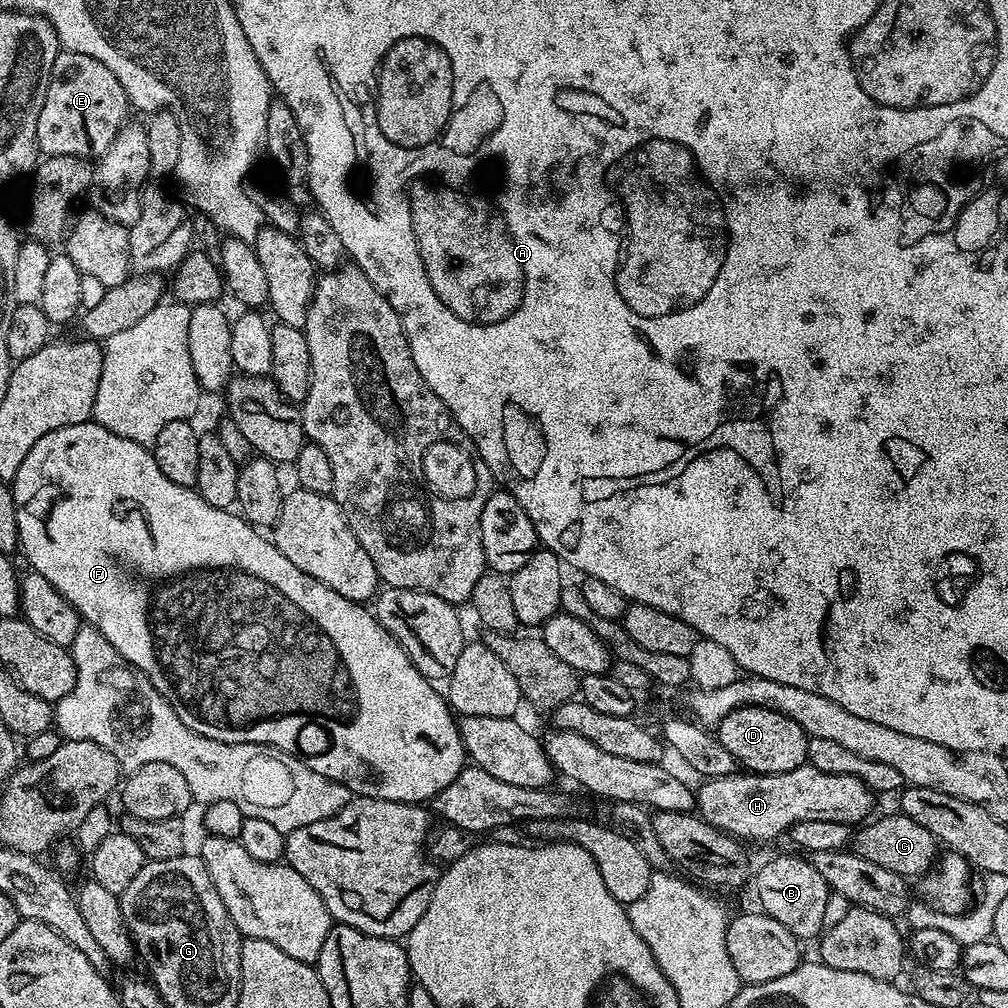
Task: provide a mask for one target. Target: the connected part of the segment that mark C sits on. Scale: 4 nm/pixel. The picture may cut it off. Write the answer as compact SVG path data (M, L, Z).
M893 810L889 816L880 816L874 820L855 829L850 841L851 851L903 878L919 878L931 872L932 865L938 859L938 841L934 834L930 834L930 830L918 826L914 818L906 818L899 810Z

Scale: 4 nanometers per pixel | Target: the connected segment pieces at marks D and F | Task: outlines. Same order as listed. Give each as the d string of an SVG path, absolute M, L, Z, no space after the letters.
M734 710L722 718L718 735L722 746L734 754L737 765L752 774L789 772L802 767L808 758L809 736L802 730L802 726L798 726L798 722L790 722L790 718L782 718L782 714L774 714L774 710Z
M95 422L56 429L52 433L39 438L38 442L35 442L34 446L30 448L30 452L26 454L25 460L18 468L17 476L10 481L10 487L12 490L12 500L16 504L16 521L18 522L18 530L20 531L19 547L22 549L22 552L24 548L24 556L28 559L29 564L27 567L46 578L47 582L50 582L50 585L54 586L54 590L70 606L76 608L81 621L85 625L97 628L106 638L106 642L110 642L110 646L114 646L114 650L118 650L118 654L125 662L131 664L136 671L144 673L148 677L148 681L154 686L154 690L158 690L158 694L162 694L172 703L174 714L178 714L178 718L182 718L182 722L190 730L194 730L198 734L202 734L206 738L217 740L218 742L265 744L267 748L276 748L279 752L285 752L286 754L295 756L297 760L303 760L306 766L310 766L310 770L314 770L314 774L322 774L328 780L337 780L340 784L345 784L349 793L356 796L373 796L374 798L382 798L383 800L393 800L394 802L402 802L403 804L423 805L425 802L431 801L432 797L437 796L442 790L446 790L446 786L450 786L450 782L454 782L454 778L458 778L458 774L466 766L466 753L464 743L460 737L460 726L457 717L448 706L447 699L441 693L440 696L436 693L437 685L433 681L426 679L412 665L410 658L406 654L406 650L402 650L400 643L376 621L375 615L369 609L367 612L364 609L367 607L363 603L342 598L342 594L330 590L330 586L326 586L322 582L310 578L310 574L298 570L298 566L294 566L294 562L290 562L290 558L286 558L286 554L282 554L276 549L275 543L269 537L268 540L264 537L267 535L261 534L257 529L253 528L243 516L226 508L210 506L201 498L199 492L178 486L178 482L170 482L170 478L166 478L166 474L162 474L162 470L158 470L158 462L145 445L138 442L130 442L130 438L122 438Z

